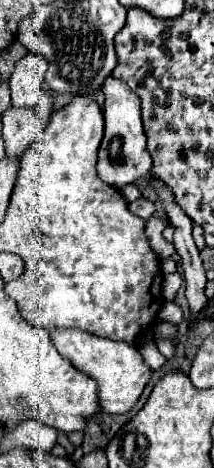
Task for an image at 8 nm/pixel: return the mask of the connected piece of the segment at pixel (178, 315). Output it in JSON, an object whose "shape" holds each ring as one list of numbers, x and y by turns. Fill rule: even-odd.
{"shape":[[166,302,159,310,158,318,174,324,180,324,184,319,182,309,174,302]]}

